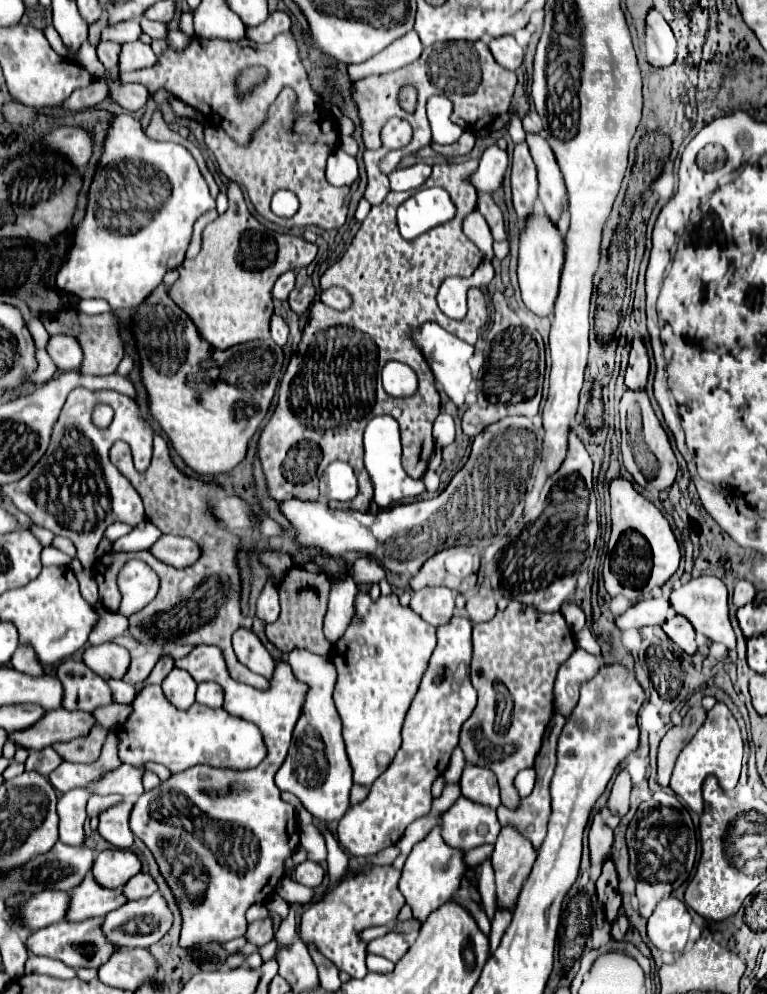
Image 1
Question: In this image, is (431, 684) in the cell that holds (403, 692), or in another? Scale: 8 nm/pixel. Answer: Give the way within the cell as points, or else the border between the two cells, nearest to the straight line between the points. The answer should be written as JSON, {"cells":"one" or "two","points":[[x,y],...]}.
{"cells":"two","points":[[400,747],[401,729],[406,714],[420,687],[421,679],[428,669],[429,659],[432,657],[433,651],[437,646],[437,630]]}

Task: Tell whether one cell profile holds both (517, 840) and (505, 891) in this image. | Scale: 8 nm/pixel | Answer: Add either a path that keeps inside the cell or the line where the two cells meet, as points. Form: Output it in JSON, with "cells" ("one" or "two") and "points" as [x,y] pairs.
{"cells":"one","points":[[505,884]]}

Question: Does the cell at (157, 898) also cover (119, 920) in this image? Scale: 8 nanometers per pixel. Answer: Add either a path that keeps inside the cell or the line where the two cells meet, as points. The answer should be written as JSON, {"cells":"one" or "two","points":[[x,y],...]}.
{"cells":"one","points":[[138,908]]}

